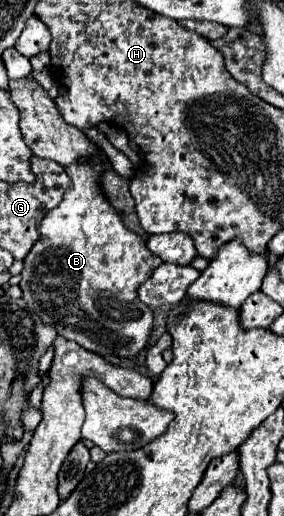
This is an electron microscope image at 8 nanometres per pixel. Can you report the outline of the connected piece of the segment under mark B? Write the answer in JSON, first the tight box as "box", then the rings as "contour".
{"box":[20,160,162,358],"contour":[[[98,160],[72,164],[66,168],[66,172],[72,180],[72,188],[66,190],[64,200],[40,220],[40,238],[24,258],[20,282],[24,300],[30,308],[34,308],[34,312],[40,312],[42,320],[54,326],[66,340],[74,340],[86,350],[102,356],[112,354],[120,358],[134,358],[146,346],[152,328],[152,312],[138,300],[138,288],[146,276],[150,276],[150,272],[162,264],[162,260],[148,252],[146,244],[124,226],[118,212],[108,204],[98,186]]]}

